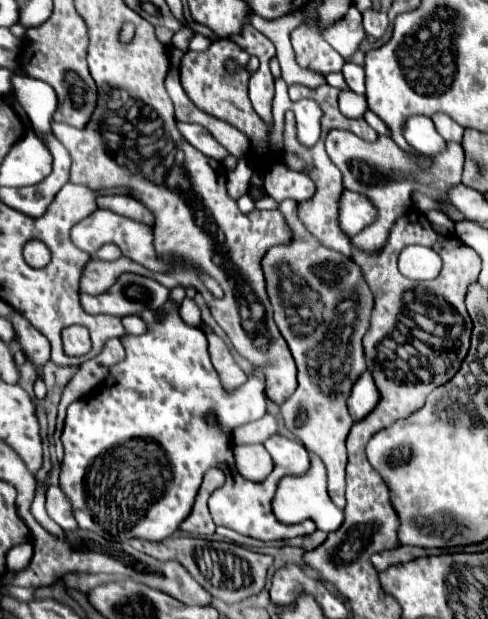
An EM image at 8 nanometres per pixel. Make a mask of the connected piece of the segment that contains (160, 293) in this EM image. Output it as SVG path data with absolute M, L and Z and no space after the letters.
M121 274L117 282L99 296L79 294L87 314L111 314L117 318L139 314L143 308L159 308L167 296L169 288L139 274Z

